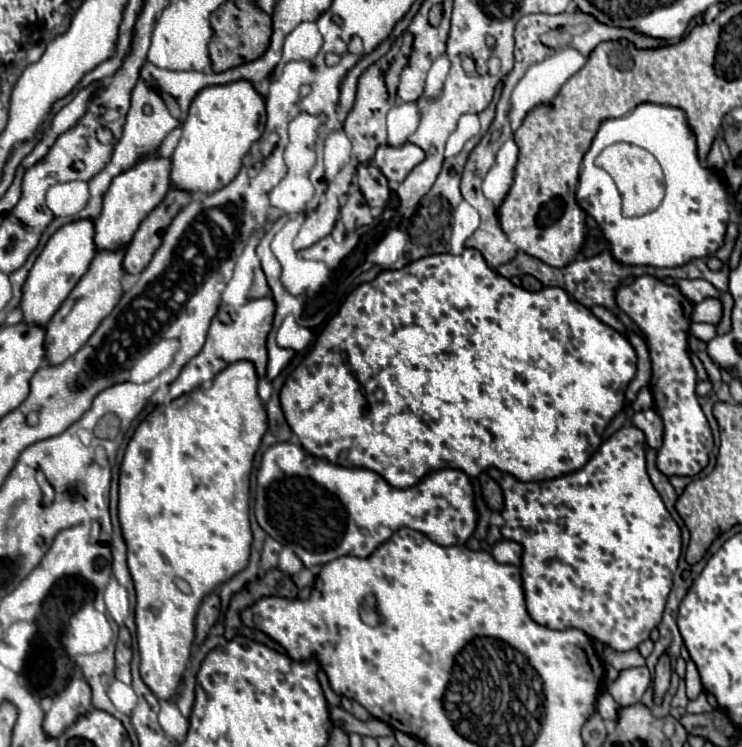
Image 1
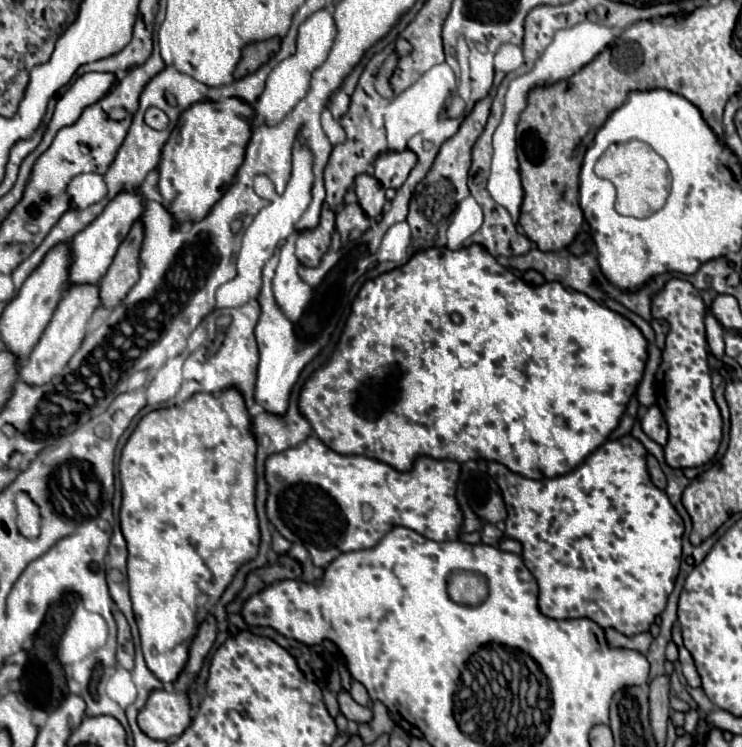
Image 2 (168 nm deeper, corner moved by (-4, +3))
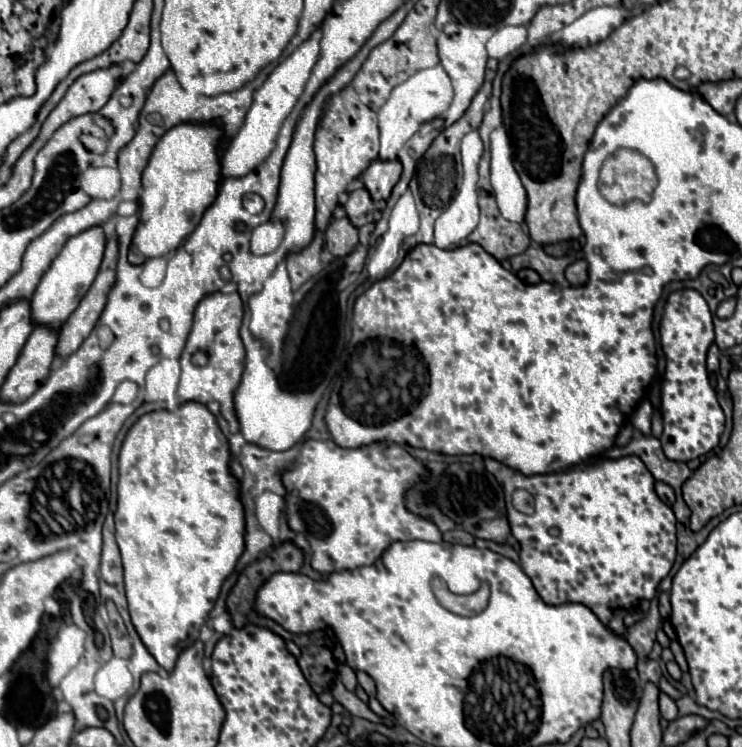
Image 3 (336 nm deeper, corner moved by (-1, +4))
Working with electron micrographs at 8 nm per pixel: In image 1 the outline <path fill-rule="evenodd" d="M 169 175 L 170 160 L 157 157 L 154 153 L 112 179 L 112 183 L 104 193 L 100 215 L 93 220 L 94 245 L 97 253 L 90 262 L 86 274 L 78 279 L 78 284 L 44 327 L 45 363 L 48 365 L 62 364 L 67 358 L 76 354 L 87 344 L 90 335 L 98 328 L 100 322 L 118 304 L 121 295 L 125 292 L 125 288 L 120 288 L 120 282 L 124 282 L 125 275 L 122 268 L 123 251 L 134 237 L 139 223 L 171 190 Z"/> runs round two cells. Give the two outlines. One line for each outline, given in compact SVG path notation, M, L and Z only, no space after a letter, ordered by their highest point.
M154 153L112 179L112 183L104 193L100 215L93 220L94 245L97 251L114 252L127 246L130 239L134 237L135 231L138 230L139 223L150 214L151 210L154 210L155 206L158 206L158 203L162 202L171 190L169 175L170 160L157 157Z
M125 247L114 252L102 250L94 255L86 274L78 279L78 284L44 327L45 363L56 366L76 354L87 344L100 322L118 304L125 292L125 288L120 288L120 282L124 282L125 275L122 268L124 250Z

